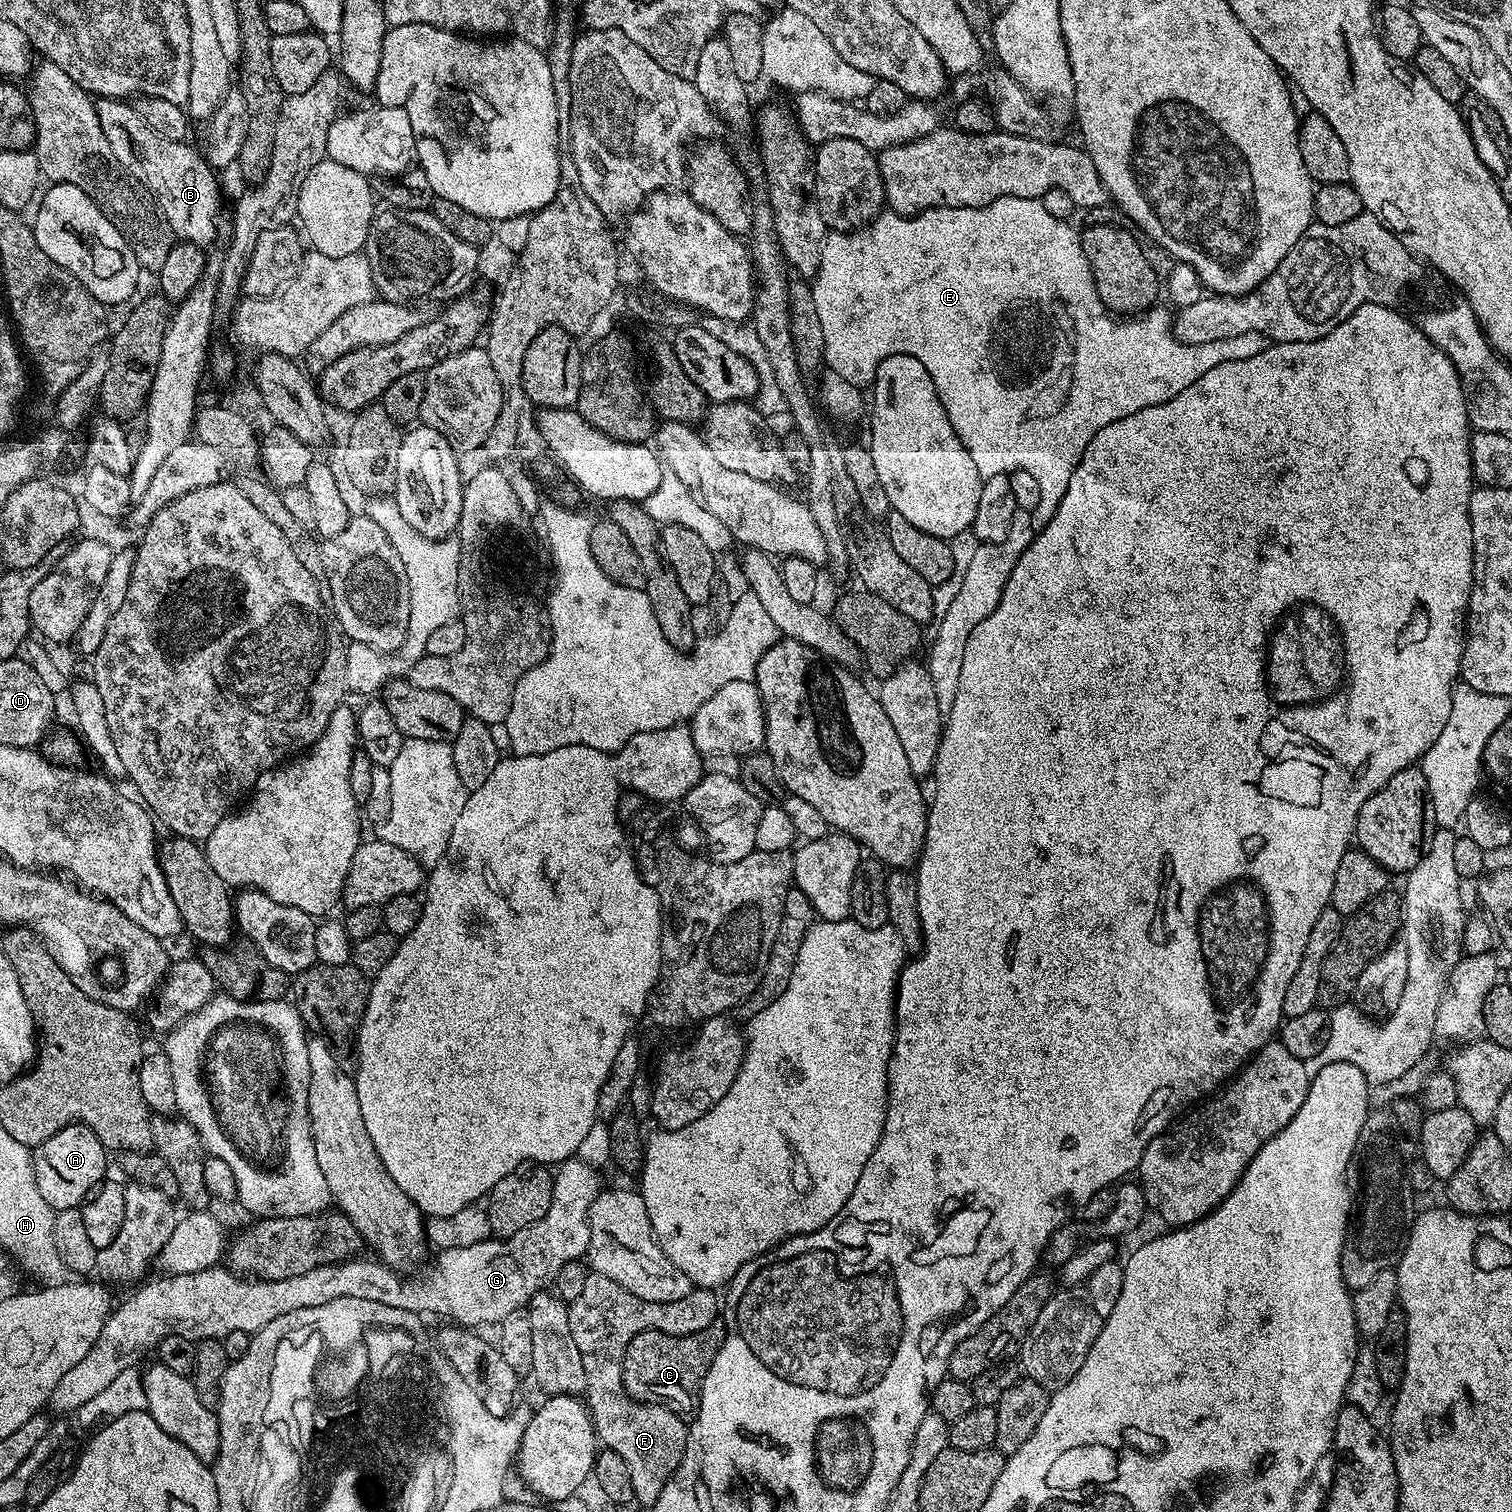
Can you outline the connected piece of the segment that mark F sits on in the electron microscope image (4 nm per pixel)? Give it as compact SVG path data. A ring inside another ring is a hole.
M589 1271L586 1278L586 1286L582 1290L582 1294L578 1294L578 1298L574 1298L568 1304L568 1313L570 1314L570 1334L574 1334L574 1343L578 1345L578 1354L582 1354L582 1367L586 1369L586 1403L588 1406L588 1413L592 1415L592 1424L596 1428L596 1439L603 1447L614 1450L618 1454L622 1454L622 1462L626 1462L626 1466L630 1469L630 1486L634 1486L634 1494L632 1495L633 1501L638 1505L647 1506L653 1504L658 1498L658 1494L662 1494L662 1486L666 1486L666 1482L673 1474L676 1473L676 1468L682 1462L682 1454L686 1446L686 1438L688 1437L688 1424L685 1423L677 1413L664 1408L660 1404L646 1404L639 1400L633 1400L627 1392L624 1391L624 1383L622 1382L622 1362L624 1360L624 1351L630 1342L630 1338L634 1338L639 1332L645 1332L651 1328L656 1328L660 1332L669 1332L675 1336L682 1334L690 1334L694 1330L703 1330L705 1326L710 1326L721 1315L722 1304L716 1301L717 1293L710 1288L693 1287L690 1294L686 1294L686 1298L678 1298L678 1302L646 1302L642 1298L638 1298L634 1294L630 1294L622 1286L618 1286L618 1282L614 1282L610 1278L606 1278L602 1274Z

